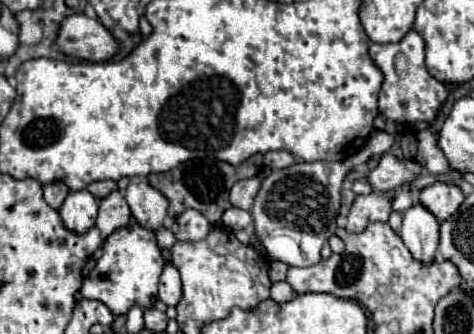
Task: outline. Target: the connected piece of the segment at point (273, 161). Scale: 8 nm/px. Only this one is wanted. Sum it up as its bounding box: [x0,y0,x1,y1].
[264,151,296,169]

